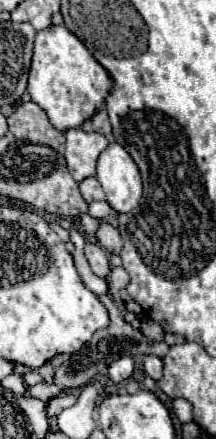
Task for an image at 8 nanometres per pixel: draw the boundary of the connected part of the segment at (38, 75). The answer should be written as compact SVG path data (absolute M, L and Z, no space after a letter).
M49 26L37 32L27 92L31 94L31 100L47 112L51 124L57 130L67 132L71 128L81 128L83 122L105 108L105 98L111 94L111 74L95 62L93 54L75 38L75 34L71 34L71 30L65 26Z

